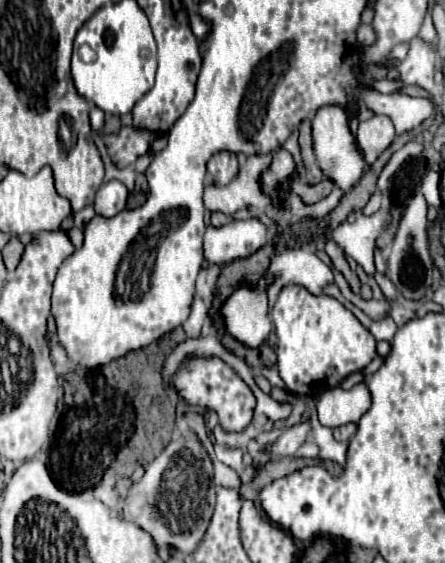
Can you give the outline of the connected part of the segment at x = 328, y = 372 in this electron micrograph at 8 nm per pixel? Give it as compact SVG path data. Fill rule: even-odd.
M289 284L279 292L277 302L275 302L273 310L269 312L269 316L275 324L275 332L278 338L277 369L285 382L286 389L291 394L317 396L323 390L339 386L349 374L363 370L377 356L373 334L353 316L353 312L349 312L345 306L341 306L331 296L325 296L325 294L313 296L307 288L297 286L297 284Z

